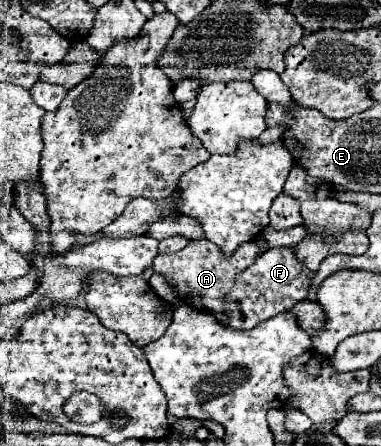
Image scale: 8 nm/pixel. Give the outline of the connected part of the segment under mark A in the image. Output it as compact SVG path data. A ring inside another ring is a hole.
M190 240L186 248L174 254L158 254L154 258L154 272L164 274L176 288L178 288L178 300L182 304L192 304L198 310L204 312L222 312L224 310L224 294L232 288L236 274L246 270L256 256L260 254L260 248L256 242L242 244L232 258L226 258L218 246L214 246L210 240Z

